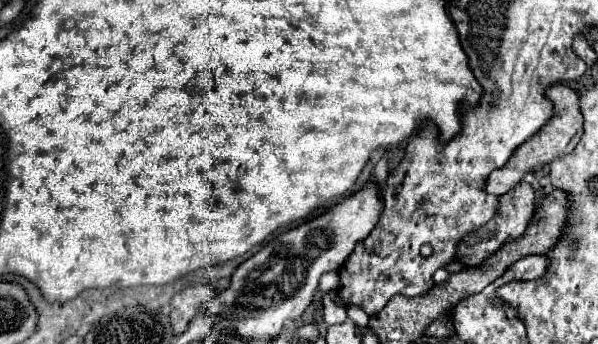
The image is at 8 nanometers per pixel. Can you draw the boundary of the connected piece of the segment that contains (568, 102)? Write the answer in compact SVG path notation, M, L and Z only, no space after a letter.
M552 85L546 89L544 95L546 95L546 99L552 101L554 115L550 117L546 127L538 135L532 135L532 139L528 139L528 143L522 143L522 147L518 147L518 151L514 151L514 155L510 157L506 167L492 171L490 179L486 179L488 193L492 193L496 197L504 195L516 183L520 183L526 173L538 171L546 163L550 163L562 155L568 155L576 147L576 143L580 141L580 137L582 137L582 113L580 113L580 105L578 105L578 93L566 85Z

